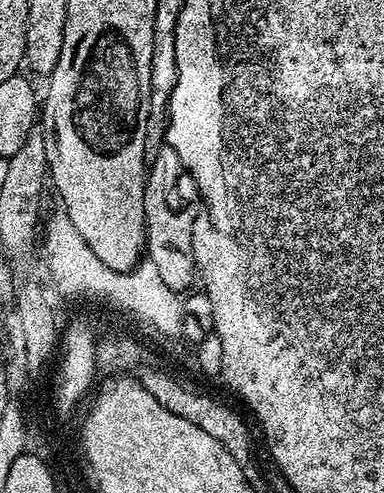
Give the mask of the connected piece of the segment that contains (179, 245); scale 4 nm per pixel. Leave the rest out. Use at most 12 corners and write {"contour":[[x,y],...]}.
{"contour":[[181,170],[144,183],[147,260],[178,294],[197,284],[196,217],[180,206]]}

